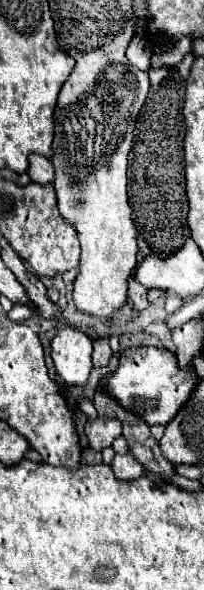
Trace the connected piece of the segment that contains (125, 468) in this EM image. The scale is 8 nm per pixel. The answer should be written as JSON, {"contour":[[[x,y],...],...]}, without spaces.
{"contour":[[[115,454],[113,462],[111,462],[111,470],[113,470],[115,478],[125,480],[125,482],[129,482],[129,480],[139,478],[139,476],[143,476],[143,474],[145,474],[143,466],[141,466],[141,464],[137,464],[137,460],[135,460],[135,458],[131,458],[131,454],[125,454],[125,456]]]}

